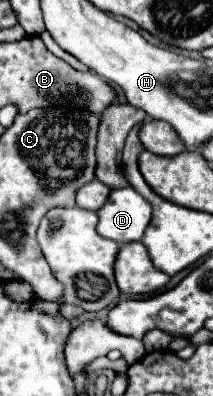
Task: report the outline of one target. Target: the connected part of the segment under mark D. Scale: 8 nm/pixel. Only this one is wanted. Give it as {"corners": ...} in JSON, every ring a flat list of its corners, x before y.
{"corners":[[113,189,105,205,97,211,97,233,119,245,141,241,151,221,151,205,133,189]]}

